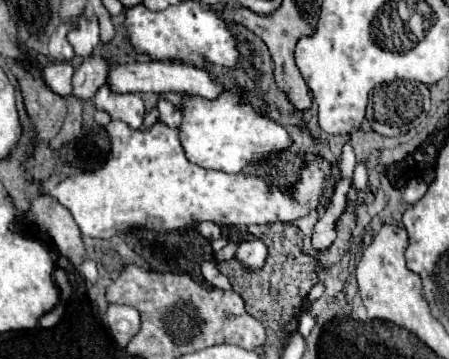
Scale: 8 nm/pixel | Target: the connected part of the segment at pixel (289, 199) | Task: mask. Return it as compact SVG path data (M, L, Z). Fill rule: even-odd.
M110 121L106 131L112 143L106 163L96 171L78 171L48 191L50 197L72 213L82 235L88 237L110 239L118 231L128 231L140 225L154 231L172 231L190 229L200 221L214 221L216 225L294 221L318 207L324 175L330 171L326 159L306 155L308 165L304 167L300 181L288 191L278 191L276 187L268 187L258 175L230 175L192 165L184 157L178 129L166 127L162 121L144 131L134 131L122 121Z

